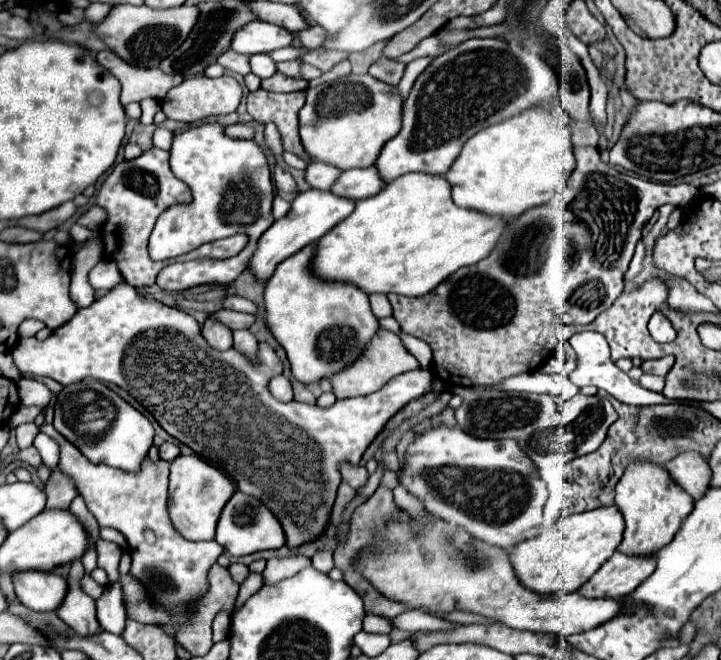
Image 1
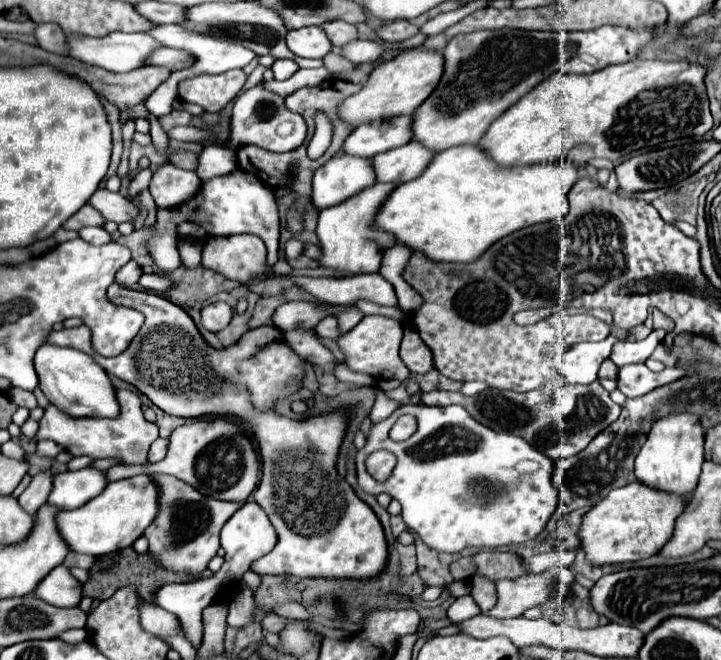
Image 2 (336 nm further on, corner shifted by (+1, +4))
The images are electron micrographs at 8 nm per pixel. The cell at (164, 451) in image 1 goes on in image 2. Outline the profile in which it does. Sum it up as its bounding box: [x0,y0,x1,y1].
[149,437,169,463]

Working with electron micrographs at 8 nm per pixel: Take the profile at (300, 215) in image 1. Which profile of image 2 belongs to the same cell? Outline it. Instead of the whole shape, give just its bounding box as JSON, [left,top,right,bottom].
[311,153,375,211]

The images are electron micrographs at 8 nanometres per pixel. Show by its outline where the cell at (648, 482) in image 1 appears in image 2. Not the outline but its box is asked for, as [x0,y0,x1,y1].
[635,413,703,497]

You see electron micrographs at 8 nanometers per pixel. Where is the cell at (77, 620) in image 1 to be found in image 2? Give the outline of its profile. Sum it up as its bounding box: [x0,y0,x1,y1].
[35,565,83,607]

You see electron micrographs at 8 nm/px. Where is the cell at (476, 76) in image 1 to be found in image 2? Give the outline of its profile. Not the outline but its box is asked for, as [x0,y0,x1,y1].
[413,25,651,153]

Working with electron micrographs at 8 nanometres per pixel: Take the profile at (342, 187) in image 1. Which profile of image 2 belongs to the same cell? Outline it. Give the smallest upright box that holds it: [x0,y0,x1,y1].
[373,141,433,185]

